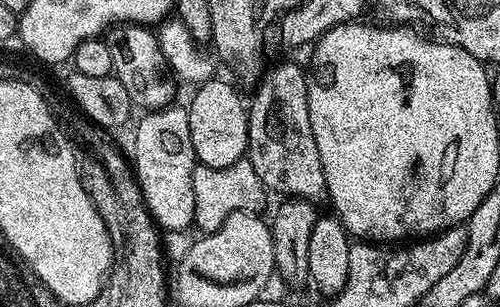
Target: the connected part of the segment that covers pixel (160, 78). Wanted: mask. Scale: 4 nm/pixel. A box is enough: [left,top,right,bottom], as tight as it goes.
[104,24,179,111]

